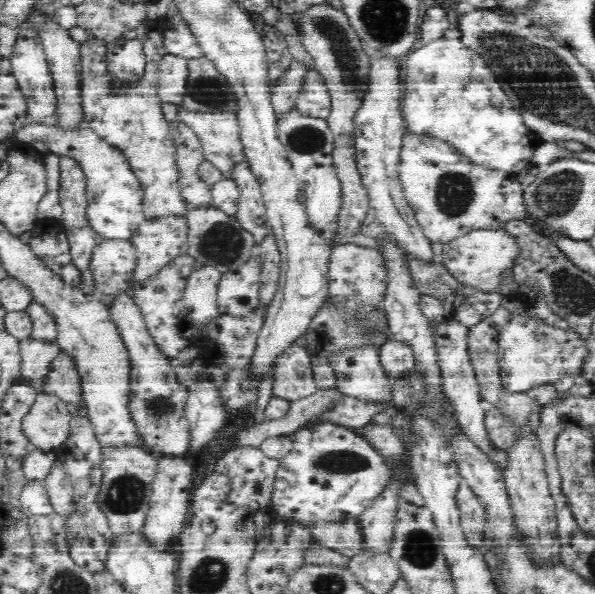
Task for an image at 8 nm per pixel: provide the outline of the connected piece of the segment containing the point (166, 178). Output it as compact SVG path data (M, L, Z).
M148 17L139 25L142 26L142 32L138 32L137 36L142 39L146 58L143 76L135 81L126 81L126 86L120 84L120 90L116 90L119 78L113 76L107 64L107 43L92 37L81 44L80 101L84 126L124 155L126 163L144 189L141 208L146 219L168 213L186 215L188 212L177 181L179 171L176 167L175 144L157 94L159 63L169 53L163 48L164 36L163 42L144 42L144 34L152 30L158 32L158 28L152 26L156 19L159 18Z

